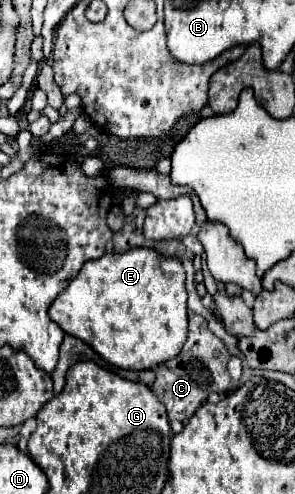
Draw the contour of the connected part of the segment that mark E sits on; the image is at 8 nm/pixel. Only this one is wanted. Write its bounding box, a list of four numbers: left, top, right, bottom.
[50,247,188,369]

